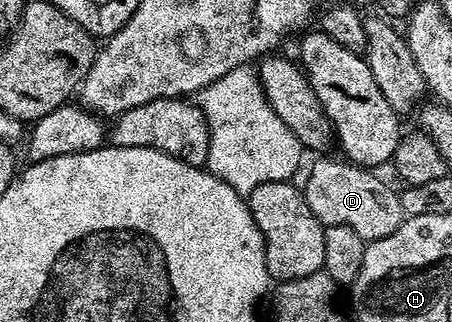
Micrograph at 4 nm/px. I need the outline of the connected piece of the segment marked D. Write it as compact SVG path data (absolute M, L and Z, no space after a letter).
M327 157L316 158L319 160L312 165L311 172L307 175L307 184L302 184L301 187L304 197L307 198L309 209L313 209L313 213L319 218L320 223L328 227L333 225L349 225L349 229L353 229L353 233L357 233L365 241L389 237L389 233L393 233L401 226L405 216L401 209L399 191L396 188L393 189L389 184L382 183L375 176L378 174L374 170L356 167L354 163L344 161L342 158L339 158L340 160L323 158Z

